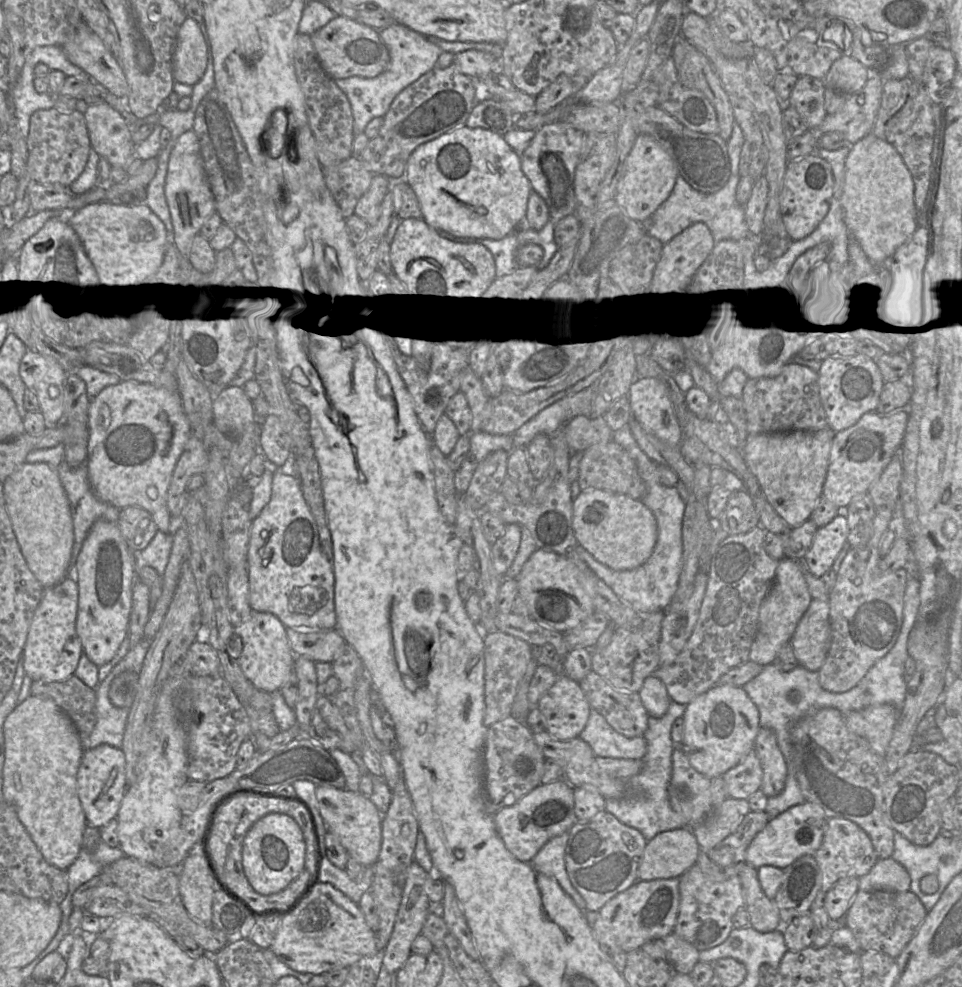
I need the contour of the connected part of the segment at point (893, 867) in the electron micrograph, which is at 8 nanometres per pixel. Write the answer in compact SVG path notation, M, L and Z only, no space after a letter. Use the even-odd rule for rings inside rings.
M892 857L879 859L871 870L859 878L859 890L909 891L911 878L907 870Z

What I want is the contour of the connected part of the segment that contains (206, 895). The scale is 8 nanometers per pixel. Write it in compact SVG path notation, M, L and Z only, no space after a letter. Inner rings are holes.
M205 852L189 855L181 865L179 890L188 914L203 925L212 924L213 895L223 885L217 881Z

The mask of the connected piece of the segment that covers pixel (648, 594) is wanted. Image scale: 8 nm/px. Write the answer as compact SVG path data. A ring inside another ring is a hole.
M630 425L613 431L613 441L622 446L635 460L638 473L646 484L644 504L652 511L657 521L658 537L652 555L643 565L632 570L613 570L599 563L580 545L576 551L579 558L603 580L614 593L639 613L651 613L665 610L671 603L678 588L683 562L683 520L686 502L677 488L660 483L657 475L657 463L647 456L638 445Z

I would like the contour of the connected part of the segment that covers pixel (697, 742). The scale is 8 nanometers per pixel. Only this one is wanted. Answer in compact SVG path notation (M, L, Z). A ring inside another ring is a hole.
M716 685L686 705L680 747L691 766L713 779L737 766L751 751L760 728L759 711L742 687Z

